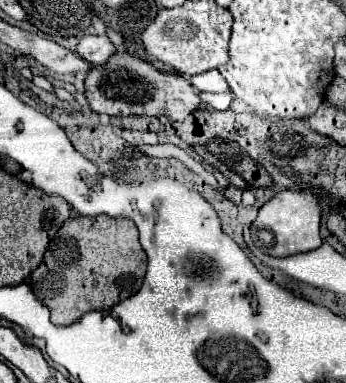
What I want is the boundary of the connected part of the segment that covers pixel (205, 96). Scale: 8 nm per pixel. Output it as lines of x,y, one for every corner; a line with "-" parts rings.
228,90
228,92
222,92
222,94
208,94
208,92
200,92
198,96
200,96
200,100
206,104
206,108
208,108
208,110
226,110
226,108
230,106
232,98
234,98
230,90

